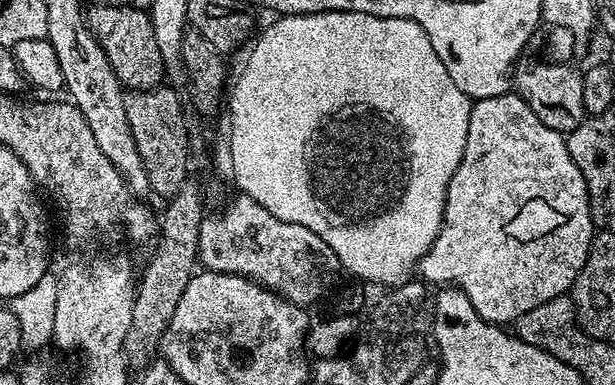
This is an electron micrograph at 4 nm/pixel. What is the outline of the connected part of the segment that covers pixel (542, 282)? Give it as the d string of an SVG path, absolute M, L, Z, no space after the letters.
M504 92L500 96L479 98L470 107L468 140L464 144L464 156L460 160L460 168L456 168L448 184L442 227L432 248L428 248L426 255L418 261L416 270L421 281L427 284L433 284L438 288L454 287L466 293L468 300L472 300L472 308L476 308L476 312L485 322L513 324L520 316L524 316L524 312L532 312L532 308L540 308L540 304L548 304L548 300L563 297L569 291L580 268L584 268L584 260L588 256L590 242L594 239L595 233L594 217L590 214L588 188L584 184L584 176L580 168L576 168L568 152L565 137L560 132L548 128L548 124L544 124L544 120L540 120L540 116L536 116L536 112L532 112L530 105L516 92Z

